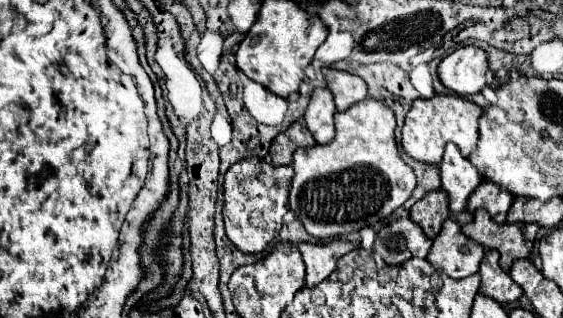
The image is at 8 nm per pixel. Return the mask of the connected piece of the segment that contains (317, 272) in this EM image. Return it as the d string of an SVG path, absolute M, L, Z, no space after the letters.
M333 240L329 244L297 244L303 262L305 262L305 288L309 286L317 286L319 282L323 282L325 278L329 278L329 274L333 274L337 260L341 256L345 256L347 252L351 252L355 246L359 244L351 244L351 242L339 242Z

